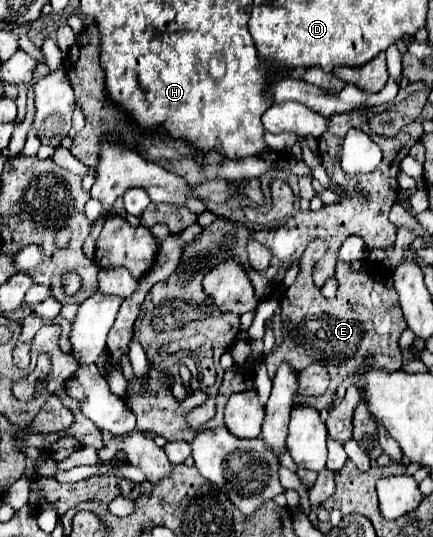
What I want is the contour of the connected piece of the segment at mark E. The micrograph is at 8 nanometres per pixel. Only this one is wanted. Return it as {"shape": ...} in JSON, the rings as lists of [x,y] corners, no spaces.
{"shape":[[[339,261],[337,279],[337,297],[325,299],[313,285],[311,271],[301,263],[295,283],[285,289],[281,297],[285,341],[265,359],[269,377],[275,375],[283,361],[291,363],[297,373],[311,363],[319,363],[329,371],[331,383],[335,387],[345,379],[359,387],[359,377],[363,377],[367,369],[387,369],[387,373],[401,369],[399,337],[407,323],[401,313],[399,295],[395,293],[391,281],[391,271],[383,269],[381,263],[373,267],[365,261]]]}

